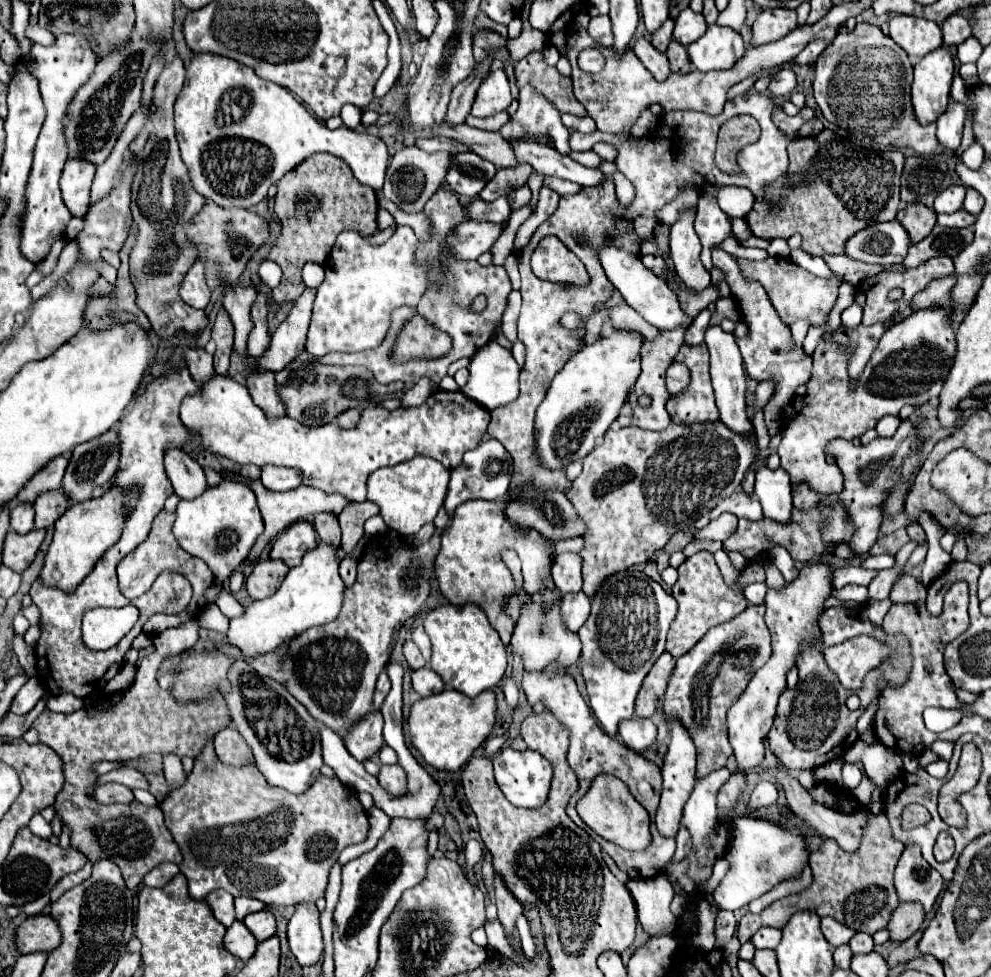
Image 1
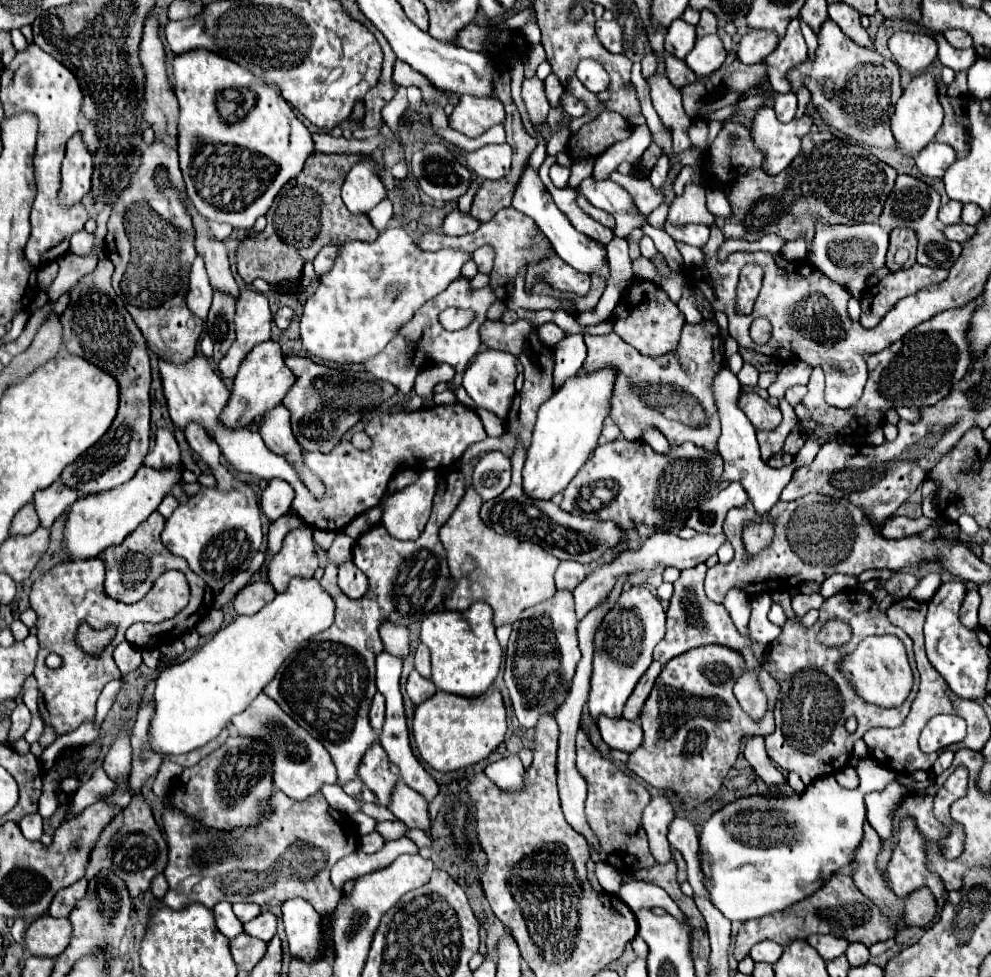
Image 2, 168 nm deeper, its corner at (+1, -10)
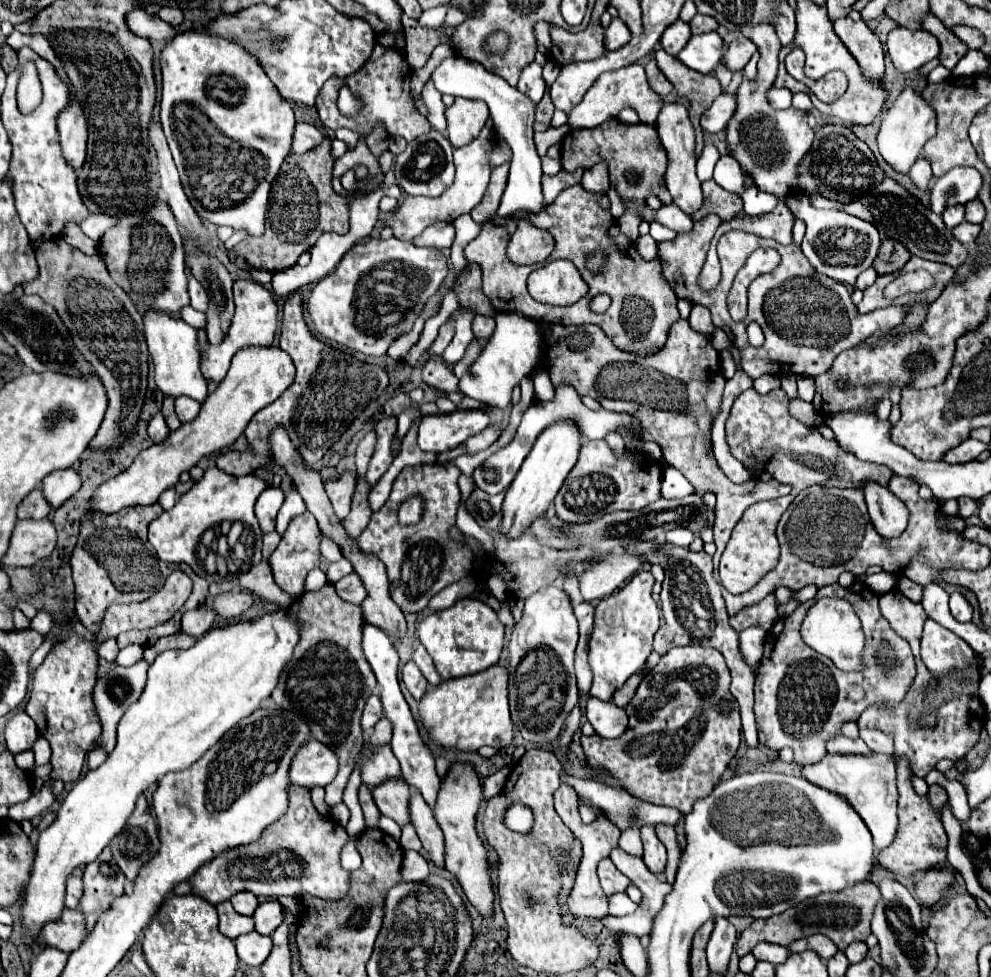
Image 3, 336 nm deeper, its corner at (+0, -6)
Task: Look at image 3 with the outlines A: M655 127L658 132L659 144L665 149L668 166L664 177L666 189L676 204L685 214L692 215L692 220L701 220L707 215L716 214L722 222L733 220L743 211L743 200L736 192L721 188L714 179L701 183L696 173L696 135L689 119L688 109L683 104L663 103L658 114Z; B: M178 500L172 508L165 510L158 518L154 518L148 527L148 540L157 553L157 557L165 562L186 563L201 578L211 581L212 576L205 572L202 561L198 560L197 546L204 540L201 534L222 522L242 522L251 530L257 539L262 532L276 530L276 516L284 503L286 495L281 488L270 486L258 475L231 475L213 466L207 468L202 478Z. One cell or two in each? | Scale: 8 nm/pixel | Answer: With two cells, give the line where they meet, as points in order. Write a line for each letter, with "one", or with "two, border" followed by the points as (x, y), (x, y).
A: two, border (702, 183), (703, 201), (700, 208), (692, 215)
B: two, border (268, 484), (256, 498), (253, 507), (255, 518), (262, 531)

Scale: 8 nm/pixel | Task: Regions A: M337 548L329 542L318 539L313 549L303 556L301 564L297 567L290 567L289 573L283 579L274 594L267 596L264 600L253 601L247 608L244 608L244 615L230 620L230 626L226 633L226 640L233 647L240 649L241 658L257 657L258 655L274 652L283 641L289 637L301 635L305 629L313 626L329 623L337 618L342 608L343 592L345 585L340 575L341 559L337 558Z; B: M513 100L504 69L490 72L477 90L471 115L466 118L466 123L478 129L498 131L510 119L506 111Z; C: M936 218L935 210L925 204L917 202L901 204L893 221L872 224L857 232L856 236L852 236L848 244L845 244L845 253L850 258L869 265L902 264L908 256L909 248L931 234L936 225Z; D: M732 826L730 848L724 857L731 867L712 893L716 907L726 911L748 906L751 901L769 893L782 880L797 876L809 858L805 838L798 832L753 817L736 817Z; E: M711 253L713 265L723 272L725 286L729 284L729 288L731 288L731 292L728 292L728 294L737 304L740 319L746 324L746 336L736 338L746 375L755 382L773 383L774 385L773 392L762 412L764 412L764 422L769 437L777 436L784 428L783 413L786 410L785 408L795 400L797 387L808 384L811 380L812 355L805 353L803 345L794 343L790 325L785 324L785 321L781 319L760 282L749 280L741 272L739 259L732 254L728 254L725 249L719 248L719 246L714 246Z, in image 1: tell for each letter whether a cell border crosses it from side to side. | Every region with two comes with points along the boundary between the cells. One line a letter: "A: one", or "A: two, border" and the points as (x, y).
A: one
B: two, border (505, 111), (501, 110), (483, 118), (471, 115)
C: two, border (895, 219), (906, 229), (912, 244)
D: one
E: one

